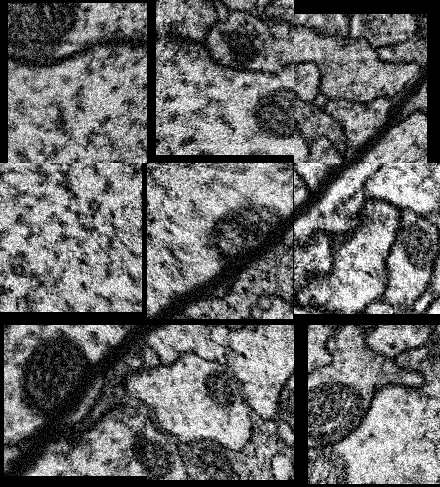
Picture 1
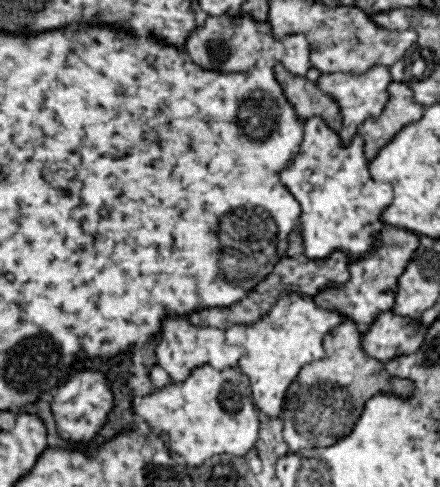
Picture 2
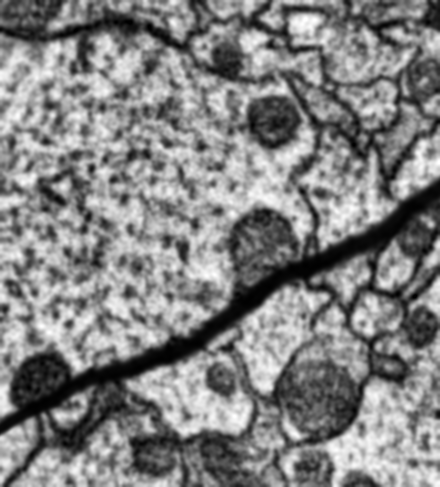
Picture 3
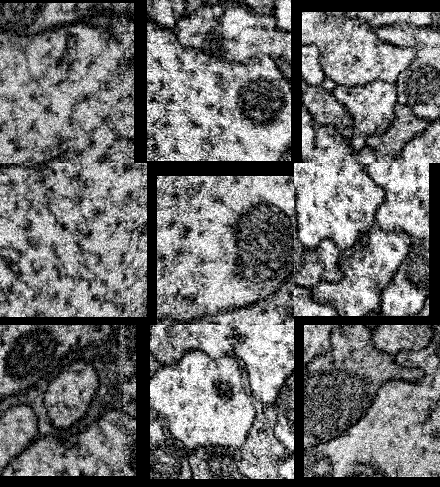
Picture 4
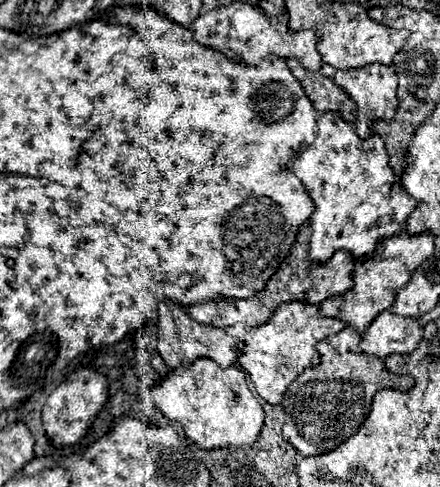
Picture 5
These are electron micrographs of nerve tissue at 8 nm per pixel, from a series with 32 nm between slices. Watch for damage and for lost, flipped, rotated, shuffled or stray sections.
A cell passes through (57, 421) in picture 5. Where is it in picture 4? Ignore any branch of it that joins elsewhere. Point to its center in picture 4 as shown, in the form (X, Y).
(69, 396)

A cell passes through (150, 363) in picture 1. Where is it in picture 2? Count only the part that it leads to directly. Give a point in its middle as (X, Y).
(159, 377)

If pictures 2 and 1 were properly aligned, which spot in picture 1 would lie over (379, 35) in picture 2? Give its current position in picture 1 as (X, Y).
(383, 66)

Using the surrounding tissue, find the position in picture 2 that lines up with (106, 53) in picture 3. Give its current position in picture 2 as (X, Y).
(101, 50)

